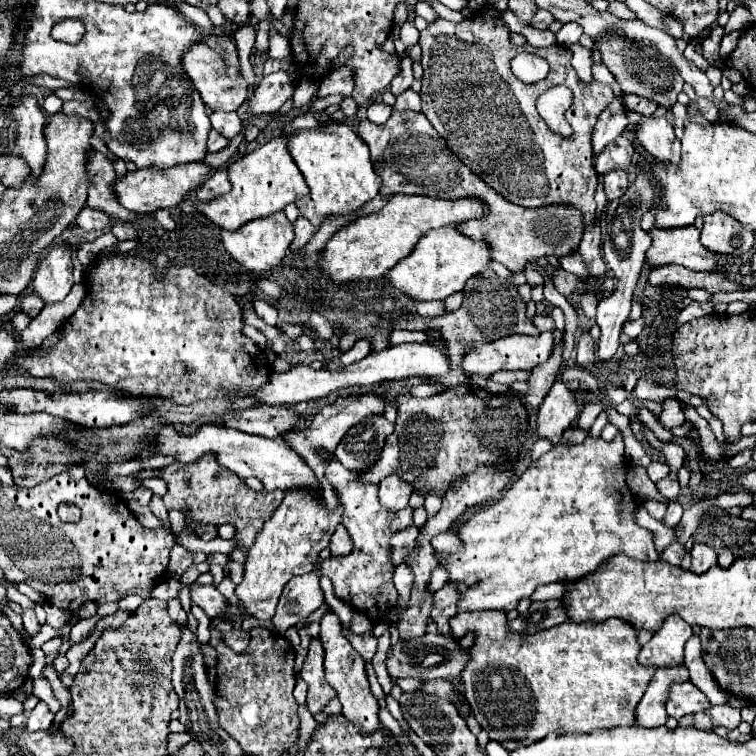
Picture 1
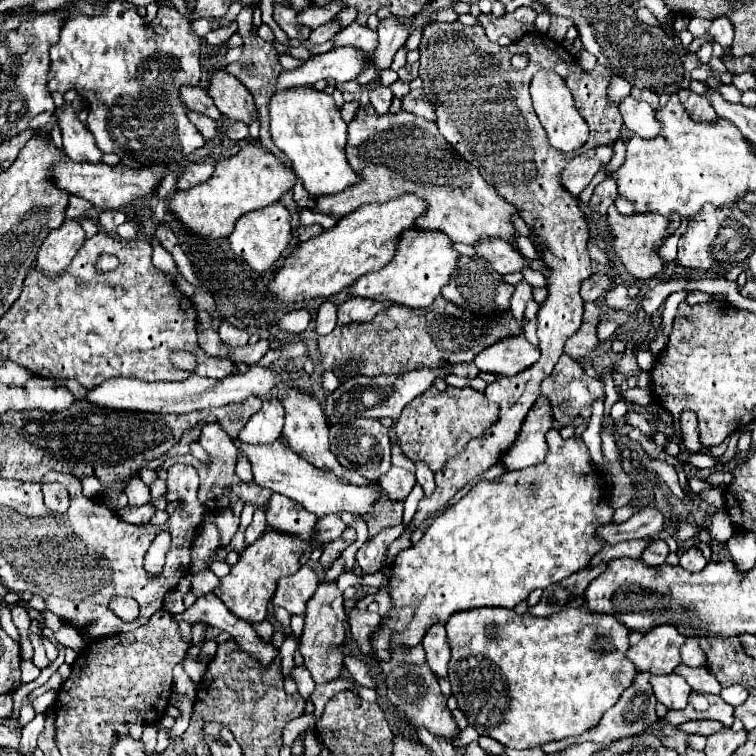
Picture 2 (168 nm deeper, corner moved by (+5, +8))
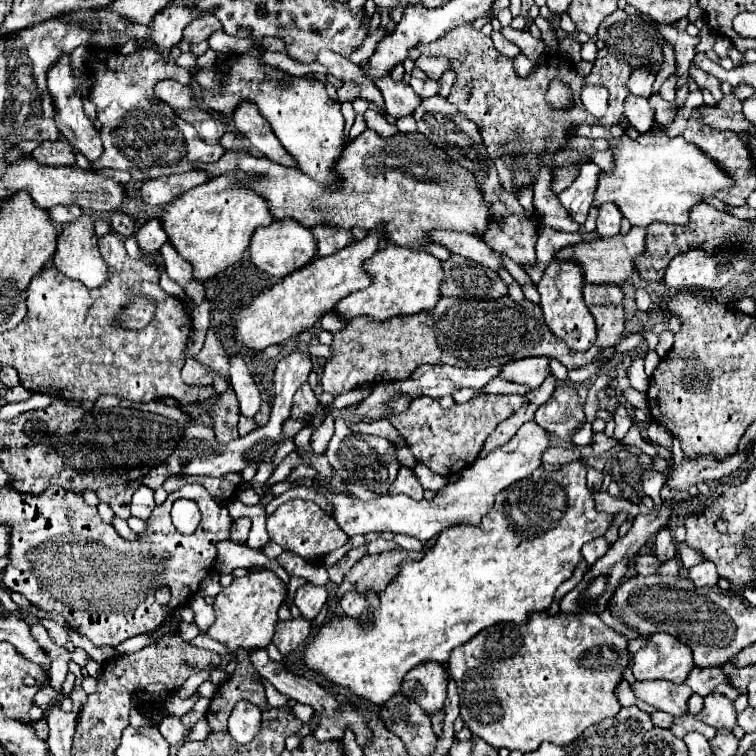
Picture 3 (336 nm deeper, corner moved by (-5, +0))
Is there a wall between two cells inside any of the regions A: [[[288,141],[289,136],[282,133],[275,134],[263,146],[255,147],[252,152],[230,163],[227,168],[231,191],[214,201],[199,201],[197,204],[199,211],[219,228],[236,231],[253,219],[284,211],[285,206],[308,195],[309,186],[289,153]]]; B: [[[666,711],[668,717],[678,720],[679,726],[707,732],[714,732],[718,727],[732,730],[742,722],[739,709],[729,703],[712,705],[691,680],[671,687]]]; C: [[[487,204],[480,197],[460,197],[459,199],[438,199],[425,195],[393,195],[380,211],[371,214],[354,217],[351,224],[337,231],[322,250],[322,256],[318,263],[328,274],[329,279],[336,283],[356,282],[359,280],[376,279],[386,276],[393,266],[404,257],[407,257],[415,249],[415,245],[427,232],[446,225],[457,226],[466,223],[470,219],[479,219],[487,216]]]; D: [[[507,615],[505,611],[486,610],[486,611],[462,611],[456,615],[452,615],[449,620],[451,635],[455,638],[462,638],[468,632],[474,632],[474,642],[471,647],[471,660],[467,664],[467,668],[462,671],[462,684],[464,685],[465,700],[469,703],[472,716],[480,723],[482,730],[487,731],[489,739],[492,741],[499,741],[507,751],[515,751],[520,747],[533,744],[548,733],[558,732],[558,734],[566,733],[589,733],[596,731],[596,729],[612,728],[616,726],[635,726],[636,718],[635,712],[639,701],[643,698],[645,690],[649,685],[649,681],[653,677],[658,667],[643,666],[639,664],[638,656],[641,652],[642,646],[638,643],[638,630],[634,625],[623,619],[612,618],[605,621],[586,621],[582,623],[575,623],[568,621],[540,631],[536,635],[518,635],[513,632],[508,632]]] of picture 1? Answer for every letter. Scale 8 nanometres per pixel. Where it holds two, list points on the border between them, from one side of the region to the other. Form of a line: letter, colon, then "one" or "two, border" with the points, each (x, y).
A: one
B: two, border (712, 706), (701, 711), (686, 714), (678, 720)
C: one
D: one

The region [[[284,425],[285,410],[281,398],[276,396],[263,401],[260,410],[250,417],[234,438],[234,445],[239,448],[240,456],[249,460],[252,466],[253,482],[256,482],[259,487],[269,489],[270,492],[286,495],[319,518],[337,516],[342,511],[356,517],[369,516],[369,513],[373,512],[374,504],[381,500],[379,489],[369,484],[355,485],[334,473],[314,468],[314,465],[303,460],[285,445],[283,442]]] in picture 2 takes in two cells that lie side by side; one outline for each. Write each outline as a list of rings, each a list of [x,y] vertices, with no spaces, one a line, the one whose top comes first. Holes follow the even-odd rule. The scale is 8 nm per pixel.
[[[280,397],[266,399],[260,410],[243,425],[242,430],[234,438],[234,445],[241,448],[243,444],[274,444],[274,441],[283,438],[285,425],[285,410]]]
[[[283,438],[274,441],[274,444],[243,444],[239,448],[239,454],[249,460],[252,466],[253,482],[256,482],[259,487],[269,489],[273,493],[286,495],[319,518],[337,516],[342,511],[356,517],[369,516],[369,513],[373,512],[374,504],[381,500],[379,489],[372,485],[355,485],[334,473],[314,468],[314,465],[303,460],[289,446],[285,445]]]

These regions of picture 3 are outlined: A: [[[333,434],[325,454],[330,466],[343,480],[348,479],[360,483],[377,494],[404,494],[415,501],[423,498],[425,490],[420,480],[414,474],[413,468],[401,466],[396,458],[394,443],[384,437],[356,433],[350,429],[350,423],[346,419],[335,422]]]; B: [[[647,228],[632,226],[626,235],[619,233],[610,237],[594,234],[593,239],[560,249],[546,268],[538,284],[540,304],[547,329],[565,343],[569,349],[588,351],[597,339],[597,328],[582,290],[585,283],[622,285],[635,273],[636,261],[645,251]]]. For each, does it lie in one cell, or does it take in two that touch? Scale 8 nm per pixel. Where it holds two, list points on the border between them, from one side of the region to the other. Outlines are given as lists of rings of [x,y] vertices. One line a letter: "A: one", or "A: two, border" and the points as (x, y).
A: two, border (401, 466), (388, 487), (389, 493)
B: two, border (555, 258), (574, 260), (583, 270), (585, 282)

